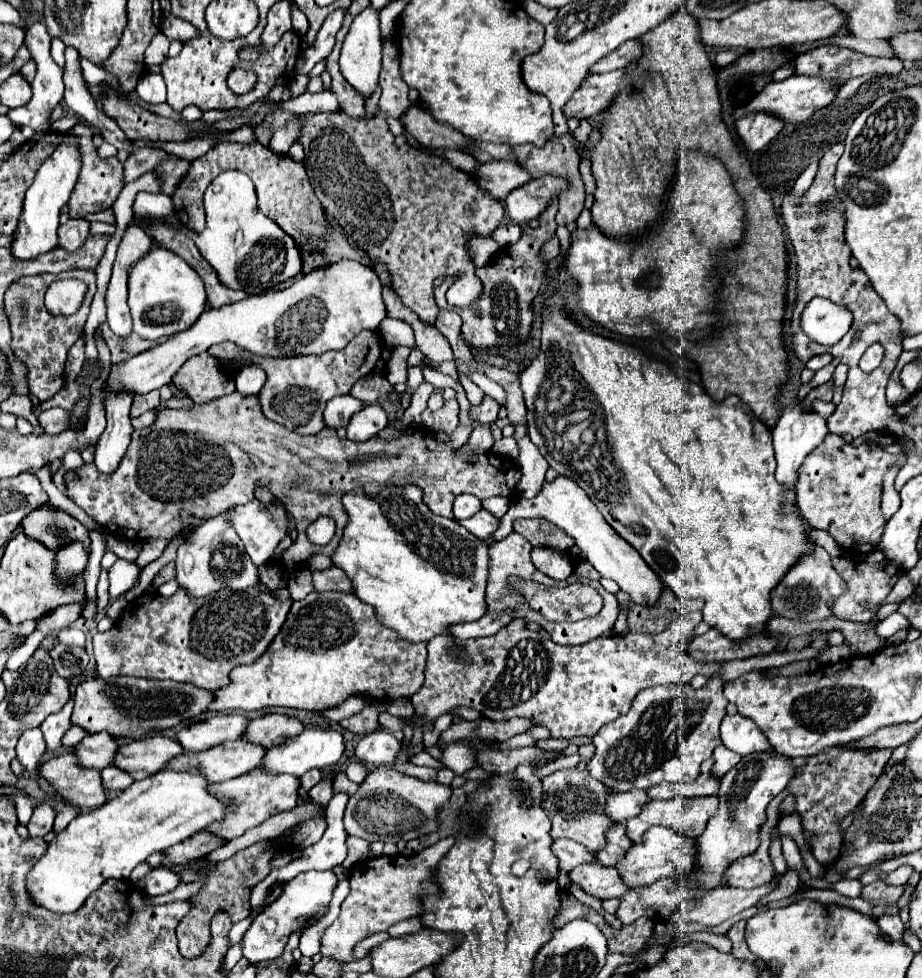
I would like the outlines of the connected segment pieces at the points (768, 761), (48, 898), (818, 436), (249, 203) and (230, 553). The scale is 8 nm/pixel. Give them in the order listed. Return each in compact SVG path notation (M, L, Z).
M767 750L767 752L753 752L741 758L741 762L731 768L721 778L721 788L717 792L719 796L719 810L709 820L705 832L697 838L697 882L703 890L713 890L721 884L723 872L729 862L735 862L737 858L743 858L759 848L759 828L767 820L765 808L767 804L787 788L787 784L795 778L795 766L791 764L791 758Z
M197 768L191 772L161 770L145 780L133 782L129 788L121 790L103 806L79 814L59 836L51 840L51 850L47 850L47 854L33 866L27 876L27 890L31 892L31 900L59 914L75 912L83 904L83 900L101 886L103 880L129 878L131 870L147 856L189 840L193 834L199 834L209 824L223 820L231 810L233 808L231 804L227 804L227 800L217 798L209 790L209 780Z
M795 400L791 406L787 406L783 410L781 418L777 420L775 428L773 428L773 446L775 446L775 456L777 456L777 470L775 470L775 474L779 474L777 482L789 492L795 492L795 488L797 488L797 470L803 464L805 456L813 448L817 448L827 436L825 420L821 416L817 416L815 412L813 414L805 414L801 410L801 402L803 400Z
M223 172L211 182L205 192L205 210L207 210L205 230L201 234L185 230L185 234L191 240L195 240L195 246L207 258L207 262L217 270L219 280L225 286L231 286L235 290L245 290L247 294L263 294L263 292L275 290L279 284L283 284L303 272L301 250L297 248L295 240L287 232L283 232L271 218L267 218L259 212L255 186L243 172Z
M227 516L211 518L199 530L195 532L195 538L191 542L177 548L177 582L179 588L183 588L189 596L209 596L217 594L221 588L239 588L247 590L251 586L259 586L259 570L247 558L247 552L243 550L243 542L239 536L227 526Z

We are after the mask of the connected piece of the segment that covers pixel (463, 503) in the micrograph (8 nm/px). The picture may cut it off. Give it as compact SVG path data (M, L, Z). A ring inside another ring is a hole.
M463 494L463 496L457 496L455 504L453 504L453 514L457 520L465 520L465 518L471 518L475 516L477 512L481 510L481 502L471 496L471 494Z

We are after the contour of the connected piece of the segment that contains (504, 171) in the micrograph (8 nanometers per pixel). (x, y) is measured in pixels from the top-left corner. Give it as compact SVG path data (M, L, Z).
M497 160L497 162L487 162L481 164L479 170L475 172L479 178L481 186L487 186L495 198L507 198L509 192L513 192L519 186L525 186L531 182L531 174L523 170L523 166L515 164L513 160Z

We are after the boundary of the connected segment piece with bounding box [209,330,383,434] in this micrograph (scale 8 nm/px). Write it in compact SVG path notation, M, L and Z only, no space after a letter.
M363 330L343 350L325 352L319 356L265 358L265 356L257 356L253 352L243 350L235 342L215 344L209 348L209 354L223 364L227 364L227 362L233 364L233 360L237 360L237 364L241 364L241 366L261 366L267 374L267 384L259 392L263 414L269 420L285 426L291 432L315 434L325 428L323 426L325 404L335 396L349 394L353 384L361 376L365 376L373 370L375 362L381 356L381 346L383 346L383 342L381 342L379 334L375 334L371 330Z

